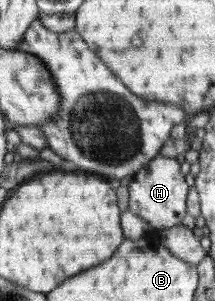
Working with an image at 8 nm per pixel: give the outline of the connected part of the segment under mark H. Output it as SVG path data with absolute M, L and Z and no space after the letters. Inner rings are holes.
M157 155L147 167L131 177L128 190L128 210L144 219L153 229L160 230L181 225L185 217L185 201L188 201L189 187L185 183L185 177L179 169L179 161L176 157L167 159Z

